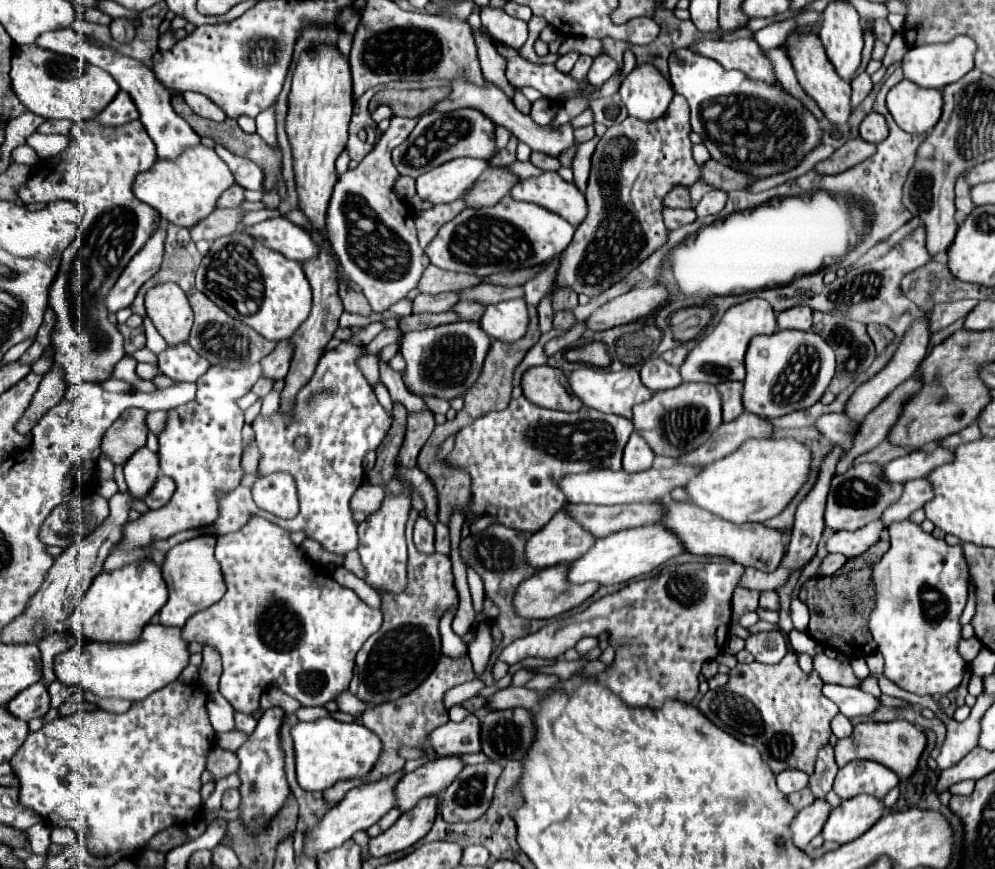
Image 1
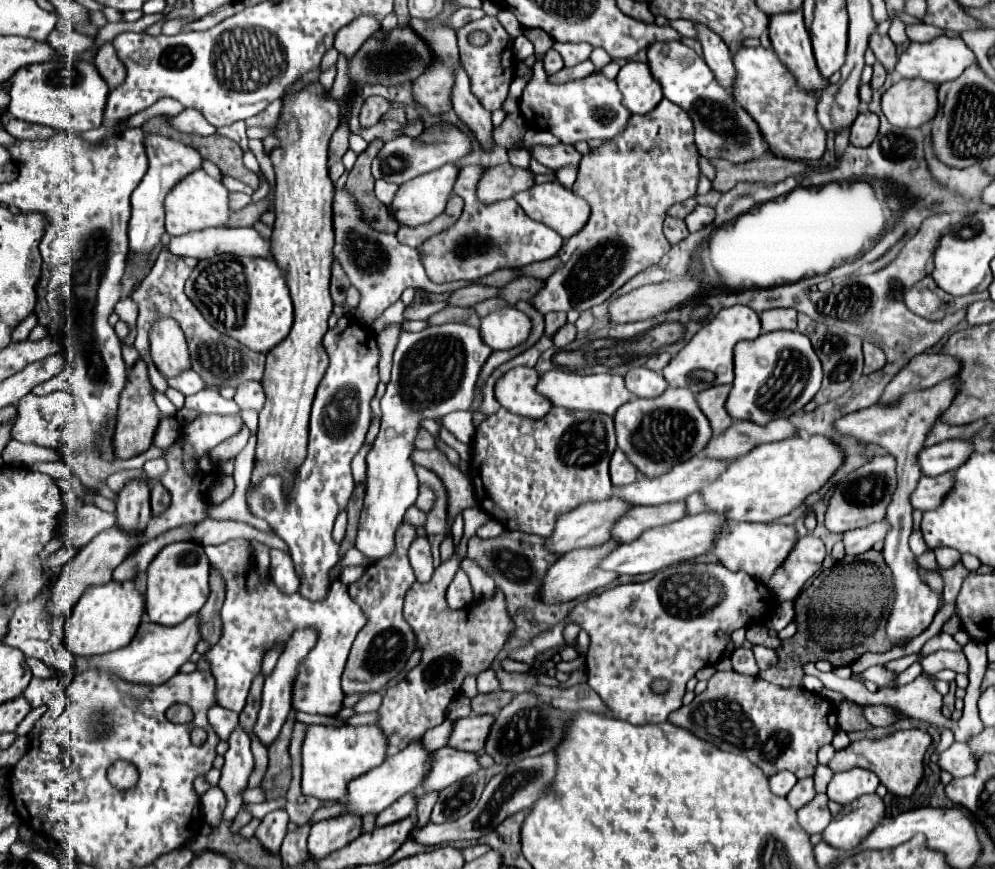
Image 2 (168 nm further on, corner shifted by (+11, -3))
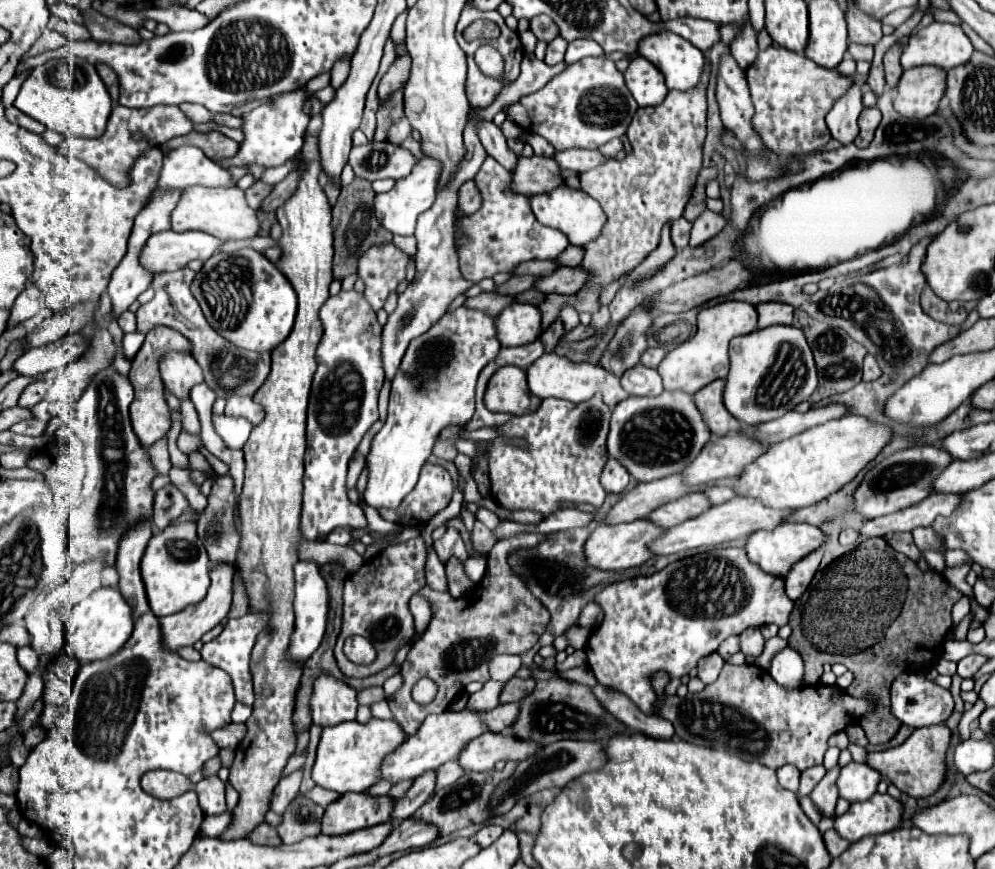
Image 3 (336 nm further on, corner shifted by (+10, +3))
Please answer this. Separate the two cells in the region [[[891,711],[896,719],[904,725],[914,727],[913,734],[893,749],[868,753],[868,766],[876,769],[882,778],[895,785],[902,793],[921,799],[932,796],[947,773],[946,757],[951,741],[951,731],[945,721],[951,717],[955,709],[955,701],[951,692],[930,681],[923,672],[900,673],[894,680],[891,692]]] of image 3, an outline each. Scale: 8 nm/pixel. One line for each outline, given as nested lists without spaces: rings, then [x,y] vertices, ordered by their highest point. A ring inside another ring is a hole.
[[[923,672],[900,673],[894,680],[891,692],[891,711],[896,719],[904,725],[914,728],[932,727],[944,724],[955,709],[955,701],[951,692],[930,681]]]
[[[939,724],[932,727],[915,728],[913,734],[893,749],[868,753],[868,766],[876,769],[882,778],[895,785],[902,793],[921,799],[932,796],[943,781],[947,773],[946,757],[951,741],[951,731],[947,725]]]

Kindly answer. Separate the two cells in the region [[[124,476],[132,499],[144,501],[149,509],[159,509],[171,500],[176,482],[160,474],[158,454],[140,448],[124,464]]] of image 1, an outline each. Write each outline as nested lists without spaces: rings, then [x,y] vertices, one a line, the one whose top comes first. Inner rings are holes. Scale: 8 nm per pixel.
[[[146,447],[140,448],[124,464],[124,474],[132,499],[144,501],[160,475],[158,454]]]
[[[160,474],[153,485],[151,493],[148,493],[147,499],[144,503],[147,504],[149,509],[159,509],[165,506],[171,500],[175,493],[176,482],[171,477]]]

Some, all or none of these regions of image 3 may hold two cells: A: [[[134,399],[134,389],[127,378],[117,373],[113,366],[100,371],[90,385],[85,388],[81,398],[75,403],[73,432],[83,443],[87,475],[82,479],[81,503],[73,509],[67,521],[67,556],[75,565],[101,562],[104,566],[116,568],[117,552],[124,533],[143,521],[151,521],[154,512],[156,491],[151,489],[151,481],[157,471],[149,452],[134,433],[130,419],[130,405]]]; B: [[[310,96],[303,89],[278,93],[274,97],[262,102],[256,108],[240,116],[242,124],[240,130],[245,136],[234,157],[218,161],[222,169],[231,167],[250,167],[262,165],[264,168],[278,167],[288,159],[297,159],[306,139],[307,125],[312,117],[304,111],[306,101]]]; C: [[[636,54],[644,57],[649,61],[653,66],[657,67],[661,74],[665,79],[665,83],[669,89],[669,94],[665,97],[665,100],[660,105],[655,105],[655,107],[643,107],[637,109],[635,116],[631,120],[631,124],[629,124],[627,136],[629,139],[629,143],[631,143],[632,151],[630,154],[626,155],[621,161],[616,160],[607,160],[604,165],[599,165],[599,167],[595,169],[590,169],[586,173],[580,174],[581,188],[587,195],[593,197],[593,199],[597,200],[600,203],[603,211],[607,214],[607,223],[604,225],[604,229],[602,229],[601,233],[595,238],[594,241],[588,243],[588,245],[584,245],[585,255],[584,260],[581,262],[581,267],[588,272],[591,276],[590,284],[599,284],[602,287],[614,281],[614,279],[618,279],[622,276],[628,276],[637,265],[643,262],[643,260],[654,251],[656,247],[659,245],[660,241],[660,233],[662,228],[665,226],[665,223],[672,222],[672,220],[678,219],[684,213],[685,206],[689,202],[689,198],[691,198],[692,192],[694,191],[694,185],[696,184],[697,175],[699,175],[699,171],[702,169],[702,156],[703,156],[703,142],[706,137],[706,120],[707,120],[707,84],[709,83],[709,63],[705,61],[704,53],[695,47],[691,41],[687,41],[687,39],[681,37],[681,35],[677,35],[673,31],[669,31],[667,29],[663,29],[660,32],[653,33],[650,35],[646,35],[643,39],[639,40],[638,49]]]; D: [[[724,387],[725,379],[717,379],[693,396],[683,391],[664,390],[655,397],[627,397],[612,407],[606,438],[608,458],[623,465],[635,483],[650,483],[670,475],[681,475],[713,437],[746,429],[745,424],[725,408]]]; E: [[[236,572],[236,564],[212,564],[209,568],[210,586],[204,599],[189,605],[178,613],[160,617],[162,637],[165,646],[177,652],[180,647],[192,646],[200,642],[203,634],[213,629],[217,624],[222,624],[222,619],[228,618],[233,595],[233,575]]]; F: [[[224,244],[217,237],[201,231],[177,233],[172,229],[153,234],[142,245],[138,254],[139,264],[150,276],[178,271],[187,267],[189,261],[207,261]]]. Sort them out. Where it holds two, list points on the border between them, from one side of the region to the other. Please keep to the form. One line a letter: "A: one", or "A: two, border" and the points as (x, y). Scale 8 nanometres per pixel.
A: one
B: one
C: two, border (706, 62), (700, 78), (690, 88), (683, 91), (669, 90)
D: two, border (692, 396), (693, 403), (712, 437)
E: one
F: one

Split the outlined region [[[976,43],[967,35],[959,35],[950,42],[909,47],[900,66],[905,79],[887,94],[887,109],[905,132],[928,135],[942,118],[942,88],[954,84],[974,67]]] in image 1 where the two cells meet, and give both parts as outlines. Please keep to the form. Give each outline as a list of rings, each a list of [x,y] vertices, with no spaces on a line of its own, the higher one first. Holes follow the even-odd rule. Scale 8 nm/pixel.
[[[959,35],[950,42],[932,43],[909,47],[900,66],[906,80],[915,82],[923,88],[942,90],[947,84],[954,84],[968,74],[974,67],[976,43],[967,35]]]
[[[903,79],[893,86],[887,94],[887,109],[895,122],[905,132],[928,135],[942,118],[943,95],[942,90],[923,88],[915,82]]]

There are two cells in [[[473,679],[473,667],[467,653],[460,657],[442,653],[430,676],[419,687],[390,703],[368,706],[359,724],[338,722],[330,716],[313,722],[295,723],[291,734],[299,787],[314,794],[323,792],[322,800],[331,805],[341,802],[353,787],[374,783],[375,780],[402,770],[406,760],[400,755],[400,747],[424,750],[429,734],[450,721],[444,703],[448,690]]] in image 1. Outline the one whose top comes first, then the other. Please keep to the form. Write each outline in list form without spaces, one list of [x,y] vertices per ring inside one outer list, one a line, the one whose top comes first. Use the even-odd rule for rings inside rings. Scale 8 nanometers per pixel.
[[[442,653],[430,676],[427,676],[426,680],[423,680],[422,684],[419,684],[419,687],[415,688],[414,691],[408,692],[408,694],[399,697],[397,700],[390,701],[390,703],[382,703],[375,707],[368,706],[361,715],[360,721],[366,728],[372,730],[376,736],[379,736],[384,751],[376,760],[375,767],[372,767],[367,775],[335,783],[334,787],[323,792],[322,800],[329,805],[336,804],[343,800],[343,797],[351,788],[366,783],[374,783],[375,780],[402,770],[406,760],[400,755],[400,747],[406,746],[424,750],[425,741],[428,739],[429,734],[439,728],[440,725],[450,721],[448,709],[444,703],[448,690],[473,679],[473,667],[467,653],[460,655],[460,657],[450,657]]]
[[[330,716],[313,722],[295,723],[291,734],[295,747],[297,783],[303,790],[314,794],[334,787],[339,781],[364,777],[375,767],[376,760],[384,751],[379,736],[363,723],[338,722]]]

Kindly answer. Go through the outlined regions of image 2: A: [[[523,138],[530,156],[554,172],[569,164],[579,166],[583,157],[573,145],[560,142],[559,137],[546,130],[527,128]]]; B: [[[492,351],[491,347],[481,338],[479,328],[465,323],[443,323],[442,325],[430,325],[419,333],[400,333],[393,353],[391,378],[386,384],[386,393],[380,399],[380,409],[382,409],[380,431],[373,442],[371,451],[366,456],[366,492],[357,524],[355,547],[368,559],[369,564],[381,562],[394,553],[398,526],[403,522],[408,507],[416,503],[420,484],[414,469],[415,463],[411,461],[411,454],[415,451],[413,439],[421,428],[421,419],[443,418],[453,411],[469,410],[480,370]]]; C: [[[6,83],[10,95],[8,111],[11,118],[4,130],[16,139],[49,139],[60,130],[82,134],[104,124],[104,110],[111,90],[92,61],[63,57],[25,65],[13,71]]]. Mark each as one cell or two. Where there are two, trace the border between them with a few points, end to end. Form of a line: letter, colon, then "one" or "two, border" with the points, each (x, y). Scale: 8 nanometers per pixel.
A: two, border (559, 142), (551, 145), (533, 143), (528, 149)
B: one
C: two, border (11, 117), (14, 116), (29, 122), (46, 124), (55, 131)

